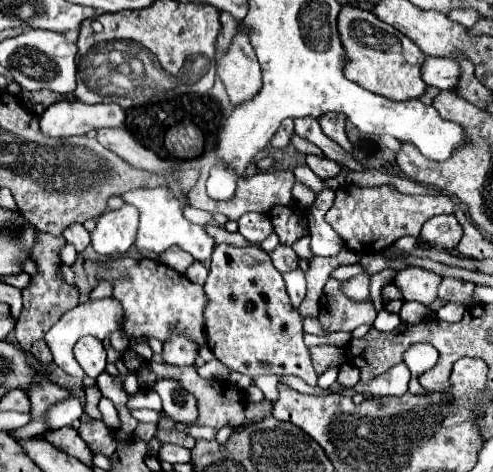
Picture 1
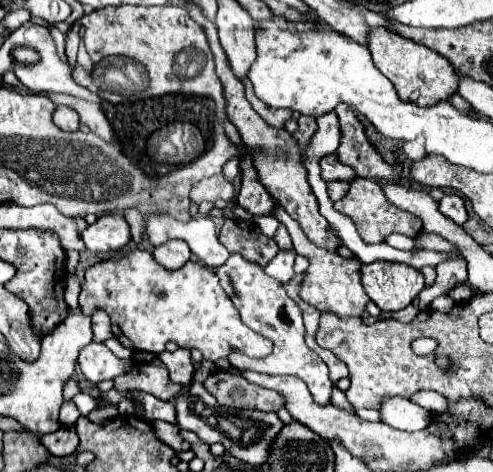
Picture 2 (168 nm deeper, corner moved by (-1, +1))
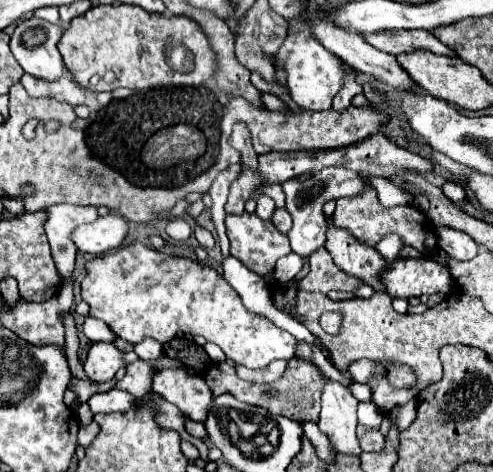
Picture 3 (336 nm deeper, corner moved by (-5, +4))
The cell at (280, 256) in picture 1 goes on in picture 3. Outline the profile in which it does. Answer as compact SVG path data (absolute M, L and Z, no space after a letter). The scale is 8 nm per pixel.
M276 208L274 216L272 216L272 222L274 222L274 226L276 226L282 234L288 234L290 228L292 228L292 216L288 214L288 210Z

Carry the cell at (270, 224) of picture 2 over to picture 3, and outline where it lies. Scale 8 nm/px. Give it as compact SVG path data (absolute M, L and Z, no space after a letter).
M260 196L260 198L258 198L258 208L256 208L258 218L262 218L262 220L272 220L274 210L276 210L276 206L272 204L272 200L268 200L268 196Z

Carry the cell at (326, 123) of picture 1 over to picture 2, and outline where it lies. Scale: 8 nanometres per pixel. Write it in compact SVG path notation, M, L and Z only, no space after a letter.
M340 103L336 107L336 113L340 117L342 131L342 141L336 151L340 163L350 165L356 171L356 177L370 179L376 183L400 183L400 177L394 173L394 169L370 145L364 133L364 125L356 117L356 113L346 107L346 103Z

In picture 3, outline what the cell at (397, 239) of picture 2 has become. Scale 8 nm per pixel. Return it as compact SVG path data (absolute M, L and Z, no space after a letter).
M388 234L388 236L384 236L384 238L378 242L376 250L382 254L384 260L390 262L392 258L396 258L396 256L400 254L402 246L404 246L404 242L402 242L400 236L396 236L396 234Z

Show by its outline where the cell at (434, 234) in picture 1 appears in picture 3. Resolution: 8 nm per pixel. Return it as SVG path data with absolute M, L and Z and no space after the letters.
M446 182L446 184L442 186L442 190L444 190L446 198L450 198L454 204L460 204L460 202L466 198L466 192L464 192L464 188L462 188L460 184L454 184L454 182Z

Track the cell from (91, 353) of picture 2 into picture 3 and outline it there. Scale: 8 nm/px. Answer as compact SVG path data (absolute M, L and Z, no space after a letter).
M94 342L86 356L84 370L92 382L106 382L112 380L120 368L128 368L128 364L137 359L134 351L120 352L112 342Z

